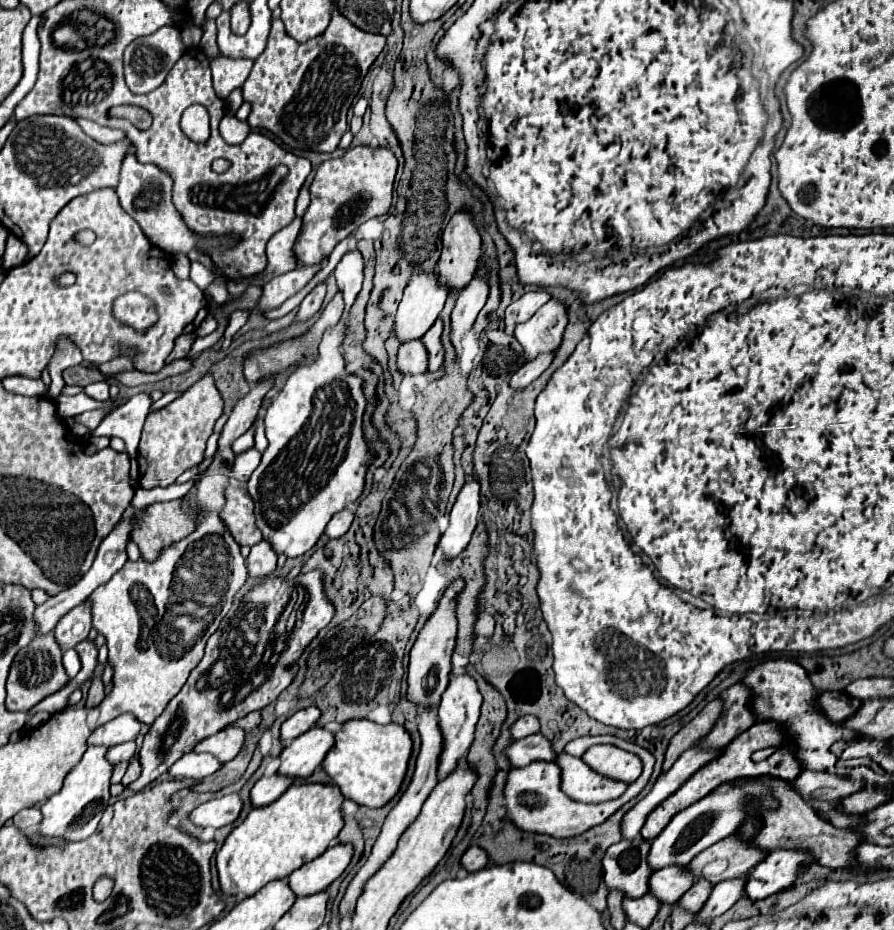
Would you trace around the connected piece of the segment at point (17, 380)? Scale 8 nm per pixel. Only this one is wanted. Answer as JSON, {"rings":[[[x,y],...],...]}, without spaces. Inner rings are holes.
{"rings":[[[24,374],[8,376],[8,378],[4,378],[2,384],[8,392],[22,394],[22,396],[40,396],[40,394],[44,394],[44,382],[42,380],[32,380]]]}

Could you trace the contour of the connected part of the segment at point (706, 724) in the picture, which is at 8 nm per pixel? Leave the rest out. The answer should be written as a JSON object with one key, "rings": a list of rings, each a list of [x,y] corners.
{"rings":[[[720,698],[710,702],[692,722],[688,722],[672,740],[670,740],[670,746],[666,750],[666,760],[664,760],[664,766],[662,766],[662,774],[668,772],[672,768],[672,764],[678,760],[678,756],[692,748],[696,742],[700,742],[700,738],[708,736],[712,726],[716,724],[716,720],[720,718],[720,712],[722,712],[722,702]]]}

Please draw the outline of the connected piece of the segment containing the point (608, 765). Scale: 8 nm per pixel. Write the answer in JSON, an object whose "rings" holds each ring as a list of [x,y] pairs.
{"rings":[[[592,746],[582,760],[596,772],[632,784],[642,774],[642,760],[618,746]]]}

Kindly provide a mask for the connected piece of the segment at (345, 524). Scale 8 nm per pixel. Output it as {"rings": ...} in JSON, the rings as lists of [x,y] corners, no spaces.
{"rings":[[[350,510],[338,512],[338,514],[330,520],[330,524],[328,524],[328,528],[326,528],[326,534],[328,534],[330,538],[340,538],[340,536],[344,536],[344,534],[350,530],[352,520],[354,520],[354,512],[350,512]]]}

